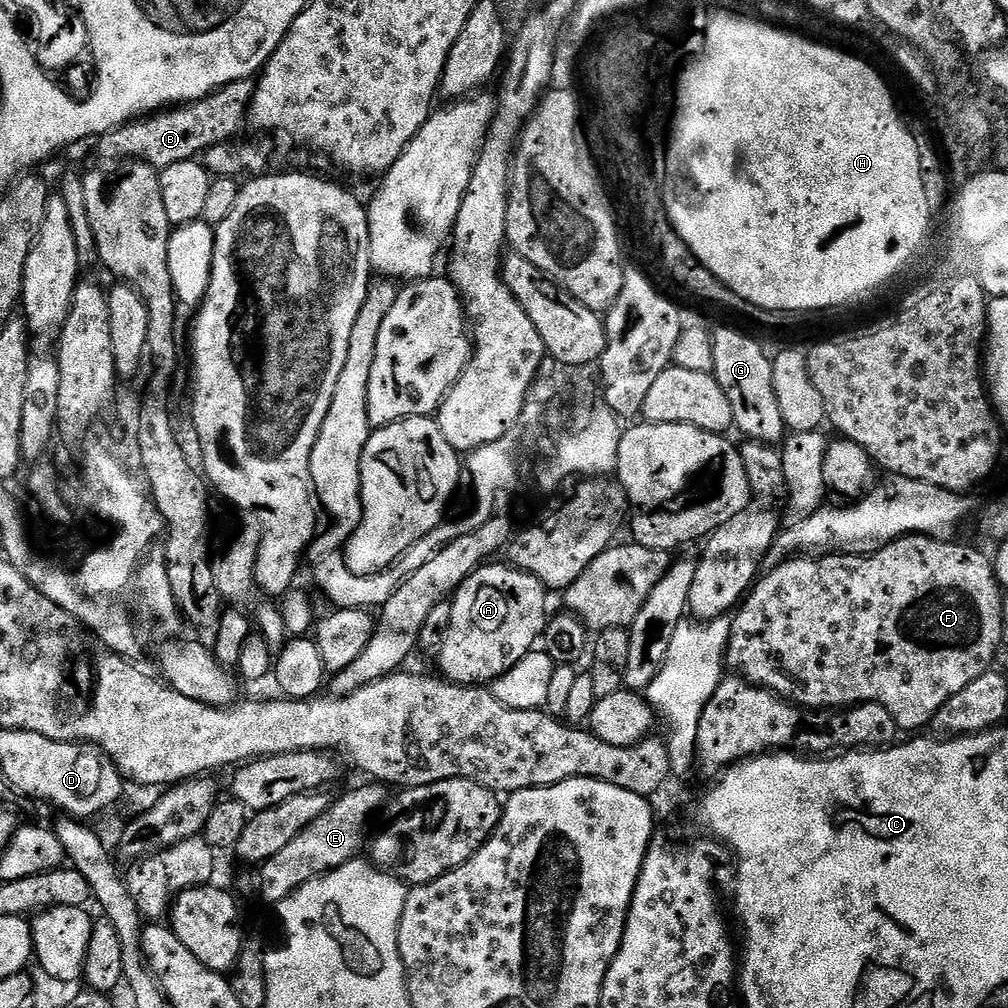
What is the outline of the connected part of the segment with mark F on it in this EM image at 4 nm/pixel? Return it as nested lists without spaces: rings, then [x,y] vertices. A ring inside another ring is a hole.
[[[913,534],[910,536],[899,536],[896,540],[887,541],[883,546],[867,553],[867,554],[839,554],[840,556],[832,556],[833,554],[824,554],[819,558],[785,558],[780,561],[776,568],[768,568],[752,585],[750,591],[745,595],[742,603],[735,609],[734,615],[731,617],[732,629],[730,630],[730,638],[728,639],[728,651],[726,653],[726,664],[735,675],[742,680],[747,680],[749,684],[756,685],[757,688],[767,688],[775,696],[781,696],[782,699],[789,701],[805,710],[843,710],[851,708],[858,704],[877,704],[878,706],[886,706],[886,710],[890,710],[890,714],[894,714],[897,729],[908,731],[912,734],[915,728],[928,728],[932,723],[934,714],[938,714],[938,710],[942,710],[942,706],[946,706],[946,702],[950,702],[950,698],[954,698],[954,694],[958,694],[961,690],[966,690],[966,686],[970,686],[970,682],[974,682],[974,678],[978,678],[982,673],[989,671],[993,667],[992,664],[996,660],[996,651],[1000,648],[1000,643],[1004,640],[1004,600],[1000,583],[996,580],[996,570],[991,559],[988,560],[976,548],[971,548],[968,544],[951,544],[953,541],[948,538],[933,538],[923,534]],[[780,668],[792,680],[797,680],[800,684],[780,684]]]

